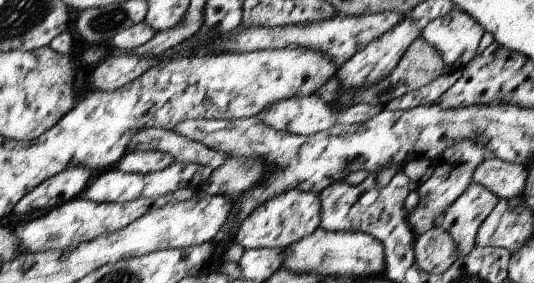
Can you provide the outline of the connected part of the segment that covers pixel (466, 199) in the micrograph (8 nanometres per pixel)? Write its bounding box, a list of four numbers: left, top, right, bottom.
[440,182,498,257]

